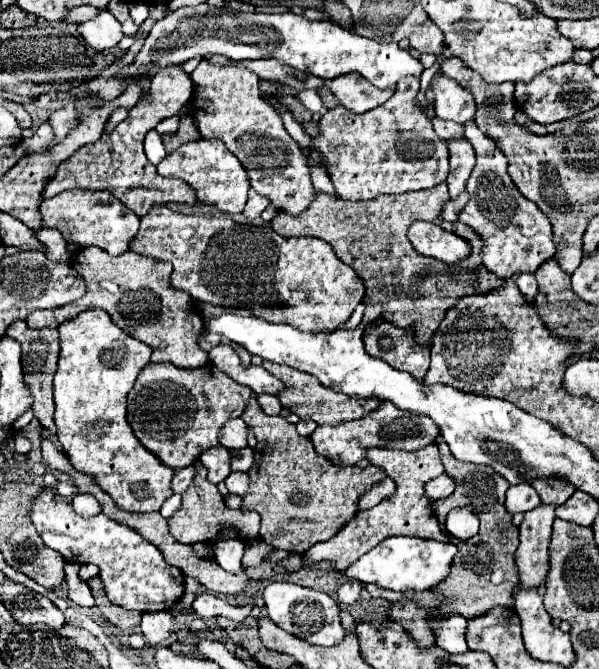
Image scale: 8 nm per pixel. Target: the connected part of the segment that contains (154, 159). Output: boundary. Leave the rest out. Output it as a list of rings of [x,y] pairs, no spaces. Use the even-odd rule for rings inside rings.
[[[154,129],[148,131],[148,135],[146,135],[146,139],[144,139],[144,153],[146,153],[146,157],[148,157],[148,161],[150,161],[152,165],[158,165],[158,163],[166,157],[162,139],[160,139],[160,135],[158,135]]]

